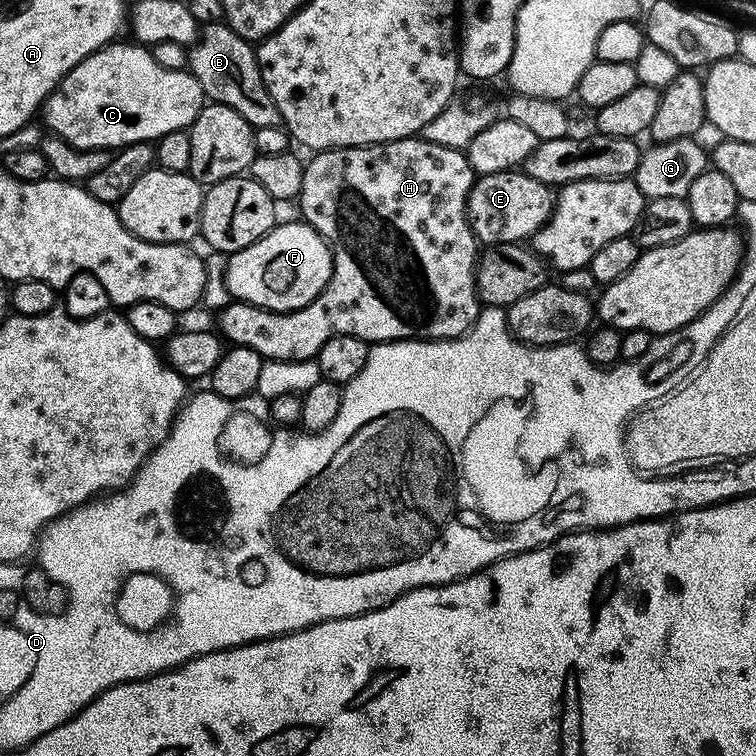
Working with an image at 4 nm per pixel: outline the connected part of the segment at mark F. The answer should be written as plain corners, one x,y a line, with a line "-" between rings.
277,223
262,239
228,256
228,296
271,312
293,312
324,289
332,273
332,249
309,224

